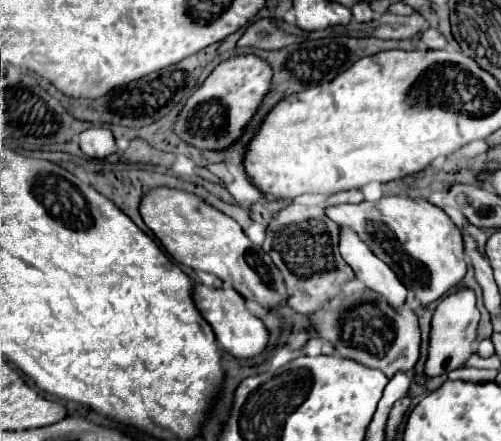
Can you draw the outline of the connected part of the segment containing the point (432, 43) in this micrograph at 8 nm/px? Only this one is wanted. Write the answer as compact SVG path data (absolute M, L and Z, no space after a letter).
M427 27L421 35L421 43L429 49L445 49L447 47L447 39L433 27Z

